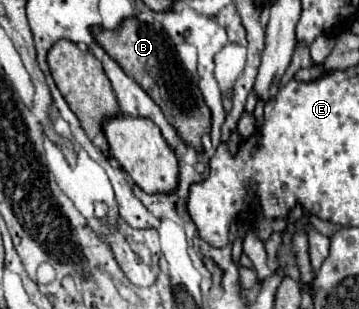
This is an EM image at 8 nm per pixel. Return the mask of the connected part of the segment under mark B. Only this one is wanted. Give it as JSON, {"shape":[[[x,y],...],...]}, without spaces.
{"shape":[[[128,17],[122,21],[116,33],[108,33],[106,29],[94,29],[96,41],[106,49],[106,53],[128,73],[160,107],[170,125],[176,129],[178,137],[196,151],[202,151],[202,137],[210,133],[212,115],[210,109],[198,89],[198,83],[192,81],[192,75],[180,63],[174,43],[166,35],[166,31],[156,29],[138,21],[136,17]]]}

